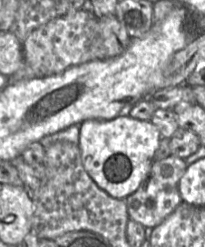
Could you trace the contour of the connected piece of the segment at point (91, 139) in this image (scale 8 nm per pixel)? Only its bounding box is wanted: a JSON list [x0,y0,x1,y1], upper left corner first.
[78,114,160,199]

